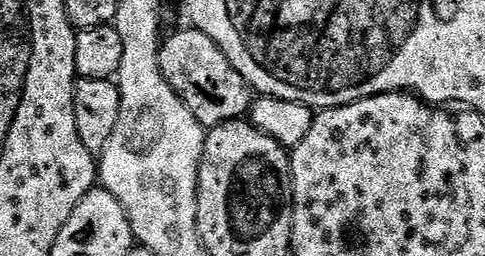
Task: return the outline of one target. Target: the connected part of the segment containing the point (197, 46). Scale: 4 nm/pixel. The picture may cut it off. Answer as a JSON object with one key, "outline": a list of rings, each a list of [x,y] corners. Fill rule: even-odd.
{"outline":[[[196,28],[177,30],[166,37],[161,44],[161,71],[172,88],[185,101],[187,108],[206,128],[221,125],[222,122],[236,122],[250,113],[255,101],[250,84],[234,66],[229,63],[221,47],[203,31]]]}

